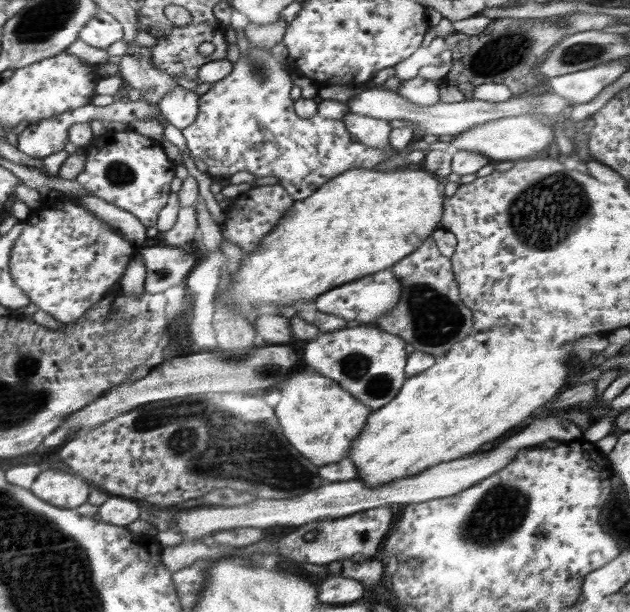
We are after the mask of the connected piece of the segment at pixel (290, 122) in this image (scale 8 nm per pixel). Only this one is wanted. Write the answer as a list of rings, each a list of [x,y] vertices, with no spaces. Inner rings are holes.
[[[253,42],[249,46],[248,54],[232,62],[232,72],[212,83],[210,89],[199,96],[199,113],[195,121],[182,129],[191,157],[205,163],[206,171],[212,178],[229,178],[239,171],[248,171],[257,177],[273,175],[294,199],[301,201],[344,171],[359,167],[376,169],[379,163],[388,161],[390,155],[385,150],[359,143],[348,132],[343,121],[329,119],[318,113],[313,119],[297,115],[289,97],[293,87],[291,77],[283,71],[281,63],[270,50],[258,48]]]

